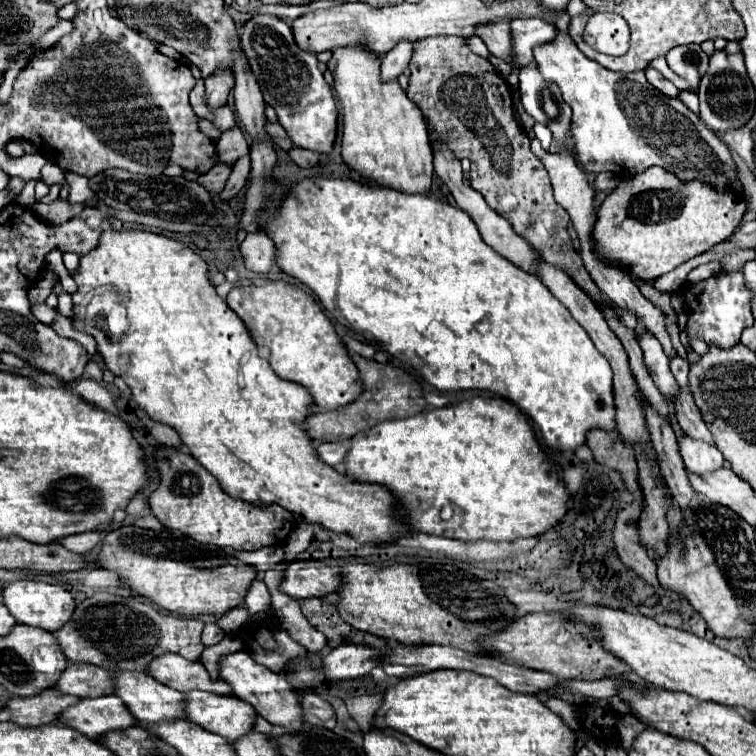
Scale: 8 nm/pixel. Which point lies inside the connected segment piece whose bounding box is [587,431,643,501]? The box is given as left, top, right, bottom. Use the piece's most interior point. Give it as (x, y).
(607, 448)

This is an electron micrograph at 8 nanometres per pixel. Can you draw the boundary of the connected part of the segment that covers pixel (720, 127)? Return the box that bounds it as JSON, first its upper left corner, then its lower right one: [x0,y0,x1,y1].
[697,51,755,131]

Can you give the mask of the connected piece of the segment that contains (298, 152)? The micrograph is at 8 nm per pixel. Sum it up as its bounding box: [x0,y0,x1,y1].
[289,147,319,169]

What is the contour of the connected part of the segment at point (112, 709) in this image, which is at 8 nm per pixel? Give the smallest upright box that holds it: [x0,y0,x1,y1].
[59,695,135,739]

